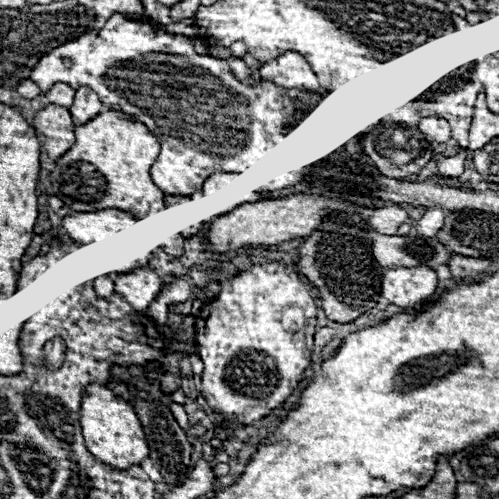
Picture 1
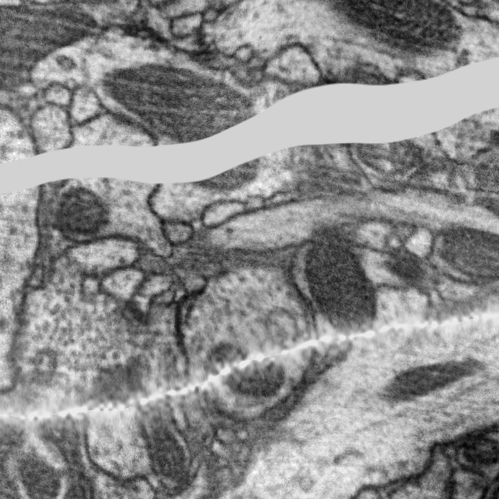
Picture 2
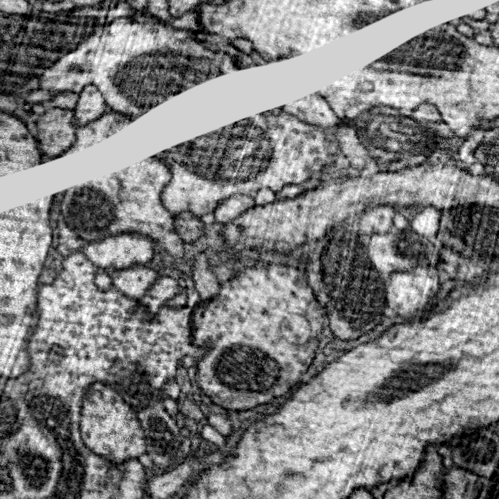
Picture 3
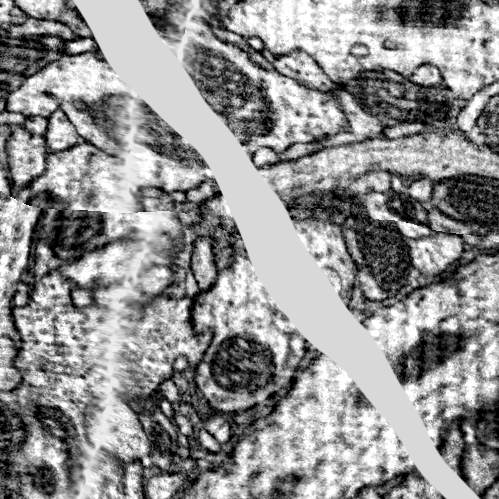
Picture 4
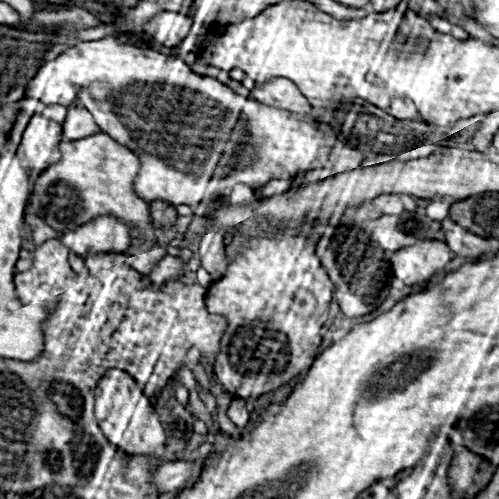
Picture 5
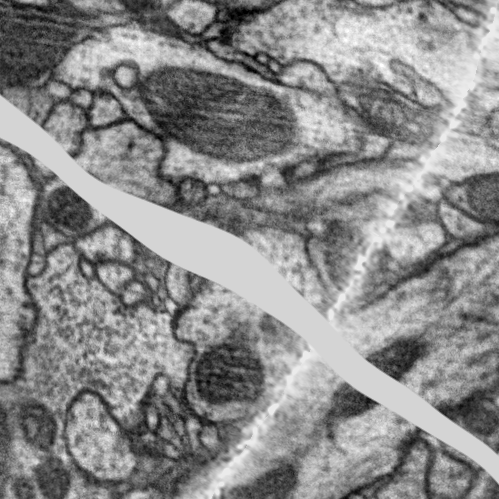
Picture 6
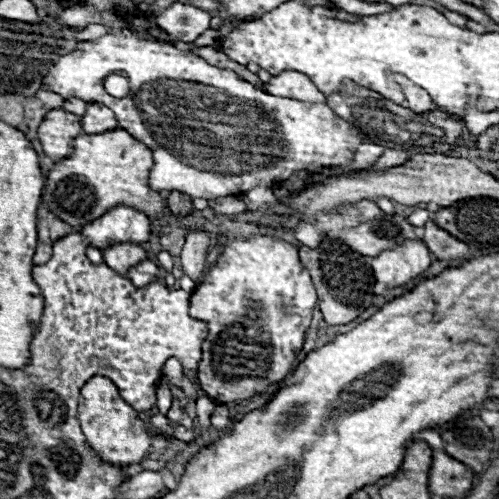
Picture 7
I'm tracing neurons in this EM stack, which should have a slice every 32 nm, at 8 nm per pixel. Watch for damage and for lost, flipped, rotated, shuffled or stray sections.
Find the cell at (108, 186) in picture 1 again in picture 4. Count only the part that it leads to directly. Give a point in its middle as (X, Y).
(79, 194)

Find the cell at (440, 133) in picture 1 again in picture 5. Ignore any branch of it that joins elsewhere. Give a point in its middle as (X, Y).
(402, 109)

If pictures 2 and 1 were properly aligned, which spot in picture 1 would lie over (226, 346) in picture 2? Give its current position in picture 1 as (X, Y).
(241, 349)

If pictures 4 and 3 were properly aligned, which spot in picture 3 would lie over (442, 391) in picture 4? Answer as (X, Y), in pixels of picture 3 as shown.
(416, 417)

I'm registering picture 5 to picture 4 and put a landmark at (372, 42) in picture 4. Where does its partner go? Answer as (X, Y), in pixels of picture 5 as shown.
(353, 73)

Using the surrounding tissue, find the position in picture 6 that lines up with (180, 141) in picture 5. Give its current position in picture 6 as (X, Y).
(209, 123)

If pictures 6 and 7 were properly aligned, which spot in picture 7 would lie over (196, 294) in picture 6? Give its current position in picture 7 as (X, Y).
(213, 269)

